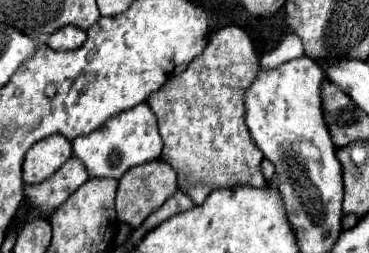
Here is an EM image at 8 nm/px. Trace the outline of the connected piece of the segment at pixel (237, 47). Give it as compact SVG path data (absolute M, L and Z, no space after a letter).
M224 26L212 32L208 44L200 56L196 56L182 74L172 76L160 90L148 96L148 104L158 118L158 130L164 140L160 160L170 164L178 172L178 188L188 194L194 204L202 204L212 190L254 186L264 188L268 182L260 172L262 152L252 144L250 132L244 124L244 88L260 72L260 60L254 50L252 38L240 26Z

